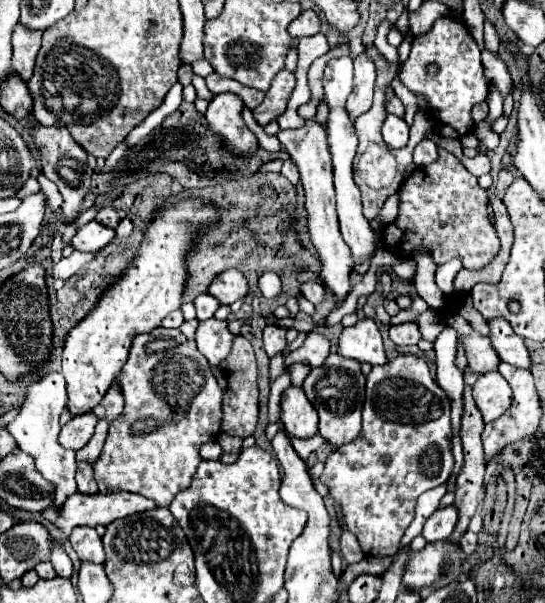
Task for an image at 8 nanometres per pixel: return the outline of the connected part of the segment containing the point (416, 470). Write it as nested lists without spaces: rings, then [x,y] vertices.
[[[396,356],[384,366],[374,366],[366,376],[362,432],[352,444],[340,446],[326,460],[320,480],[328,486],[334,506],[344,510],[348,530],[358,538],[366,556],[394,556],[398,552],[402,534],[414,518],[414,506],[422,492],[448,482],[452,458],[452,430],[450,430],[450,400],[444,390],[430,376],[426,360],[418,356]]]

